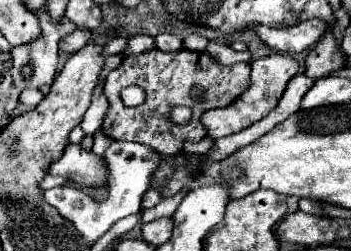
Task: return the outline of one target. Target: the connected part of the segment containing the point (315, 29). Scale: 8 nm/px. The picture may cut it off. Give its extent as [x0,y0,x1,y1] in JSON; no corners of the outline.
[254,19,326,53]

